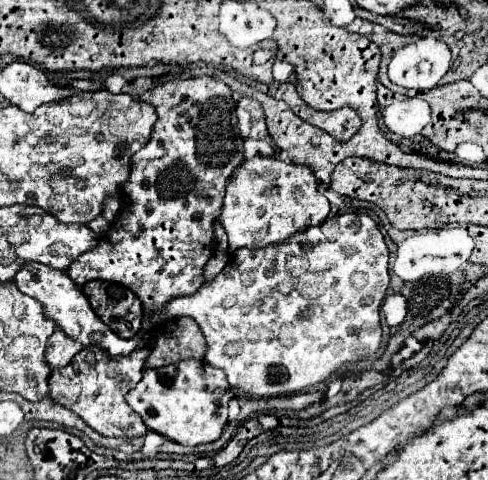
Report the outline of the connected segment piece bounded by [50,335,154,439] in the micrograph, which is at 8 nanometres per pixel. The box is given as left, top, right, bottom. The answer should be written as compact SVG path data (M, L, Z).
M144 335L140 345L130 355L112 357L98 347L82 349L72 359L72 364L52 371L50 397L80 415L100 435L124 439L146 435L148 427L144 425L140 415L126 403L126 393L142 379L142 373L146 369L144 363L152 351L152 345L152 337Z

